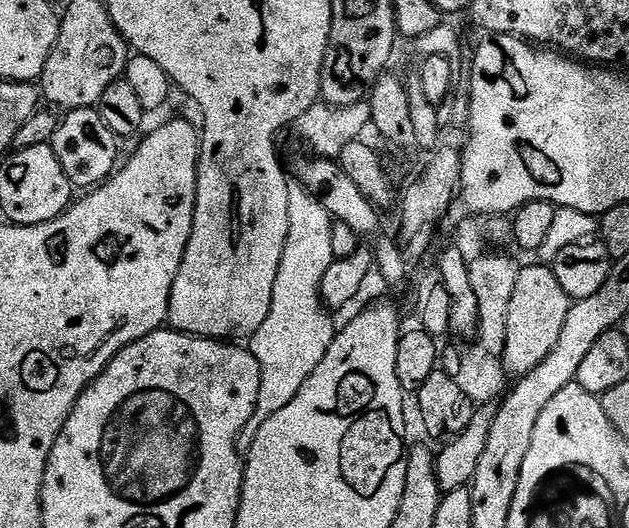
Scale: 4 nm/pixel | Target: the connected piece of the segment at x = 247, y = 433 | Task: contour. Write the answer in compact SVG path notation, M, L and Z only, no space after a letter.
M292 184L289 188L289 236L285 240L285 252L273 284L273 304L265 322L249 340L251 354L261 364L261 387L257 408L253 416L249 416L249 424L241 428L243 442L237 442L237 448L243 446L243 456L253 448L253 440L257 440L261 424L297 396L335 339L337 329L333 317L325 309L320 296L320 282L335 261L332 247L334 227L335 222L325 204L302 184Z

